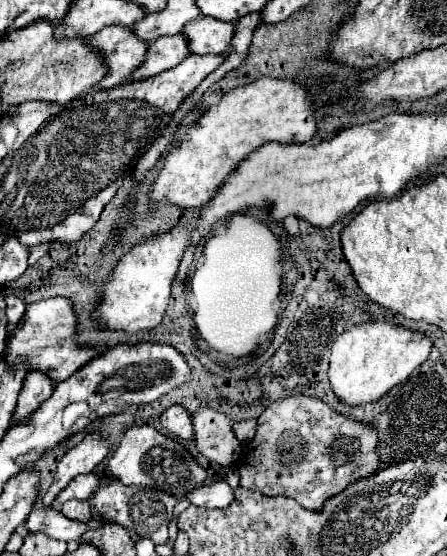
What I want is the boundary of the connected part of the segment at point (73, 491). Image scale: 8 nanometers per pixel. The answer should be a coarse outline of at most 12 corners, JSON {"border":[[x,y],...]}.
{"border":[[95,473],[73,479],[51,503],[61,511],[69,499],[89,499],[99,485]]}

